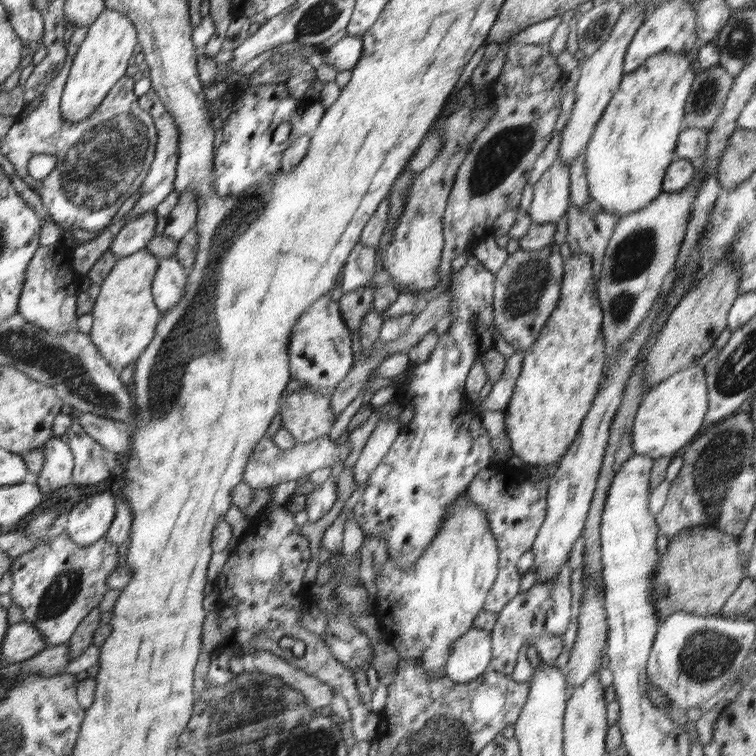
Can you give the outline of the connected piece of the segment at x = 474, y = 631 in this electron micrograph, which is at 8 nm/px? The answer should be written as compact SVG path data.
M473 626L452 643L451 650L444 674L457 683L474 680L492 660L490 631Z

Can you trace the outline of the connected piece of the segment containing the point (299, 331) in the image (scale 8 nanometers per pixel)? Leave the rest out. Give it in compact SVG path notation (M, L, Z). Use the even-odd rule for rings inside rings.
M329 294L320 296L292 328L288 344L291 378L300 380L304 389L314 387L314 390L333 391L353 366L350 336L351 333L340 314L338 301L333 301Z

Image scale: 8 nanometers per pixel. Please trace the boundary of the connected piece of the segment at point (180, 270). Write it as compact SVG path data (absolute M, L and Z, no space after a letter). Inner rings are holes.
M174 255L159 259L151 289L160 314L174 307L184 297L187 276L188 270Z

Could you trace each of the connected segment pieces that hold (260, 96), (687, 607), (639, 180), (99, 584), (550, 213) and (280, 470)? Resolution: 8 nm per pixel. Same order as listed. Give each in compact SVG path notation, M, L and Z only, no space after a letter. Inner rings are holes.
M264 84L252 93L242 94L234 110L224 121L224 140L213 159L216 193L220 196L240 195L244 189L256 183L270 183L281 170L282 151L287 149L302 132L309 132L310 120L301 122L300 116L306 108L304 99L292 98L284 84ZM288 122L292 126L290 137L282 144L274 144L273 134L279 124Z
M694 526L678 537L670 539L666 554L656 566L652 590L660 623L674 612L688 612L700 616L720 614L734 590L744 580L744 561L740 559L738 538L714 528Z
M660 51L648 58L637 70L624 74L618 90L596 123L594 133L586 147L586 182L591 200L598 202L604 211L620 216L648 206L662 193L664 175L674 161L675 148L683 126L685 102L690 94L698 71L688 53Z
M65 532L58 535L52 541L40 544L31 552L12 560L10 567L13 585L9 595L13 603L21 609L23 621L36 626L36 630L40 630L40 634L44 636L44 642L48 642L48 647L58 646L71 640L76 627L99 606L104 593L109 590L106 586L108 573L123 564L122 551L106 540L106 536L91 546L80 547L76 546Z
M556 159L533 184L533 200L528 208L530 224L557 223L571 204L569 188L569 166Z
M326 435L308 443L294 445L286 450L277 447L271 439L264 437L254 446L250 460L246 462L243 482L254 490L276 488L277 485L286 483L288 480L297 480L305 475L308 476L318 468L326 466L333 468L334 463L338 463L338 459L345 460L348 453L350 453L350 444L335 446L335 443Z

